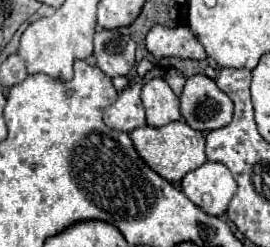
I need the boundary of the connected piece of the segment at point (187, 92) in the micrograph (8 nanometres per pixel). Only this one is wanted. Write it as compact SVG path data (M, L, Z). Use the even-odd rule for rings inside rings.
M204 73L186 79L180 95L180 111L184 121L202 133L220 129L232 121L232 101Z

